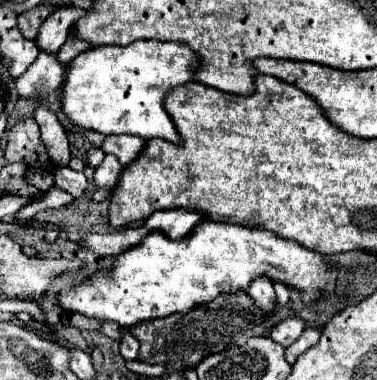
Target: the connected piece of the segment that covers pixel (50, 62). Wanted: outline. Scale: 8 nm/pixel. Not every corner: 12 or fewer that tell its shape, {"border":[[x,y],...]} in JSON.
{"border":[[41,53],[17,79],[21,97],[41,99],[63,83],[67,65]]}

